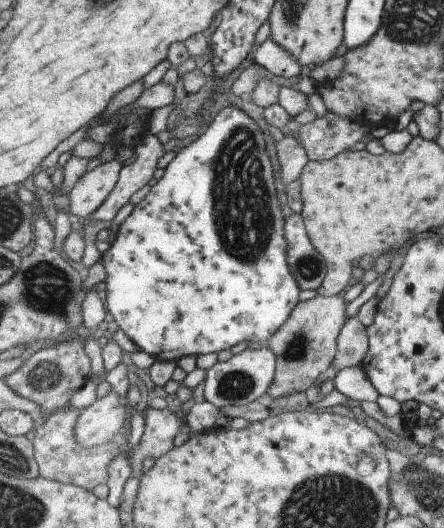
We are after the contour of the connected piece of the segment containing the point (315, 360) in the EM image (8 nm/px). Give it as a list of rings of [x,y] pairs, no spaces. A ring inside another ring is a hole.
[[[347,294],[332,297],[319,295],[302,302],[294,310],[290,320],[274,334],[268,346],[278,354],[278,372],[266,397],[270,404],[275,399],[291,397],[297,392],[307,392],[331,368],[339,354],[339,336],[347,324],[348,303]]]

